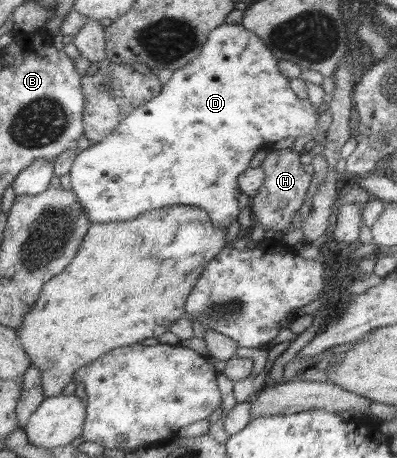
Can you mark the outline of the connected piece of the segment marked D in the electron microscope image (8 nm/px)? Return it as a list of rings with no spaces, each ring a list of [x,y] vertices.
[[[224,23],[213,29],[201,45],[200,53],[188,65],[176,69],[168,83],[162,86],[160,93],[154,99],[137,107],[132,113],[128,113],[108,137],[102,138],[102,141],[92,144],[83,152],[80,151],[75,157],[69,171],[72,183],[71,190],[79,199],[79,204],[82,205],[82,213],[86,213],[88,221],[91,224],[130,221],[147,211],[182,205],[206,210],[210,222],[218,228],[228,228],[230,224],[236,222],[241,211],[238,197],[242,194],[239,190],[237,177],[250,168],[250,160],[257,151],[269,147],[275,141],[286,139],[286,137],[304,137],[304,135],[310,133],[314,134],[311,145],[324,145],[327,141],[327,131],[319,134],[314,133],[314,129],[318,125],[318,108],[315,108],[308,98],[299,99],[296,96],[296,93],[290,88],[289,79],[279,70],[278,62],[279,59],[271,52],[271,49],[268,49],[255,33],[246,29],[242,24]]]

